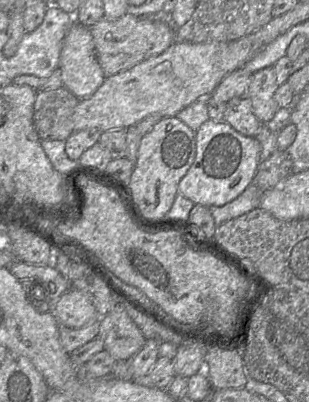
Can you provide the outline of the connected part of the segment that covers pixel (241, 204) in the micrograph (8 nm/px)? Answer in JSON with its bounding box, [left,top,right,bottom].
[208,183,264,227]

